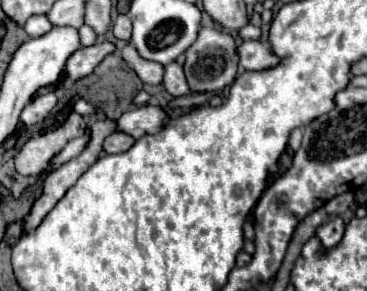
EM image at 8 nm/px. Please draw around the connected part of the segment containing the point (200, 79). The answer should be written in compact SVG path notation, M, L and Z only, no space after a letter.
M202 28L198 32L196 42L186 50L186 62L184 62L184 72L186 80L192 92L216 92L226 86L230 86L236 78L236 68L238 68L238 54L234 52L236 42L232 36L222 34L216 28Z

